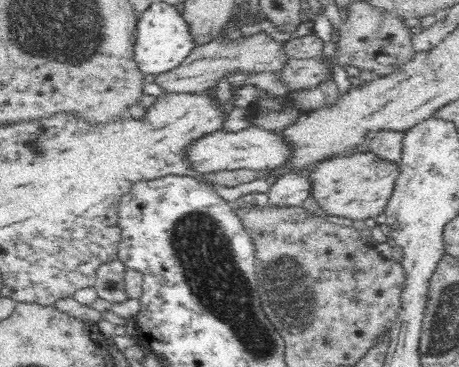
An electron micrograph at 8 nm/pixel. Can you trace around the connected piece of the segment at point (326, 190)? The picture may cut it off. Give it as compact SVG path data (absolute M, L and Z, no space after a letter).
M367 150L335 155L313 166L311 196L329 215L346 219L368 219L384 213L400 175L400 163L390 162Z

